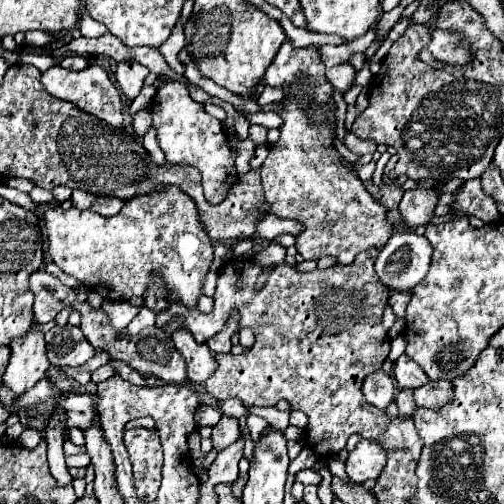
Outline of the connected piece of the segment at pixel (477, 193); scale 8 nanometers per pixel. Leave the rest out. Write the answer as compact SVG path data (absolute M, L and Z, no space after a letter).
M481 178L467 180L463 184L463 188L455 194L455 204L451 208L453 208L453 212L463 212L467 216L477 216L485 224L501 218L501 214L495 208L493 198L483 192Z

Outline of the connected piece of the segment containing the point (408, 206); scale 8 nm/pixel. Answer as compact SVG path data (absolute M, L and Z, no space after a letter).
M419 180L417 188L407 190L403 194L399 212L407 224L405 224L405 228L395 226L397 232L415 230L417 226L429 224L433 220L435 206L439 202L439 192L437 192L439 186L441 186L441 182L437 182L437 180Z

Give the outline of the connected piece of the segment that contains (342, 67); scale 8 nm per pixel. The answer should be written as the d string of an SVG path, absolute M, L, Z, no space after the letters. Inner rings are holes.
M345 62L345 64L339 64L339 66L327 68L325 76L329 78L329 82L331 82L333 88L337 88L337 90L341 90L345 94L351 88L353 80L355 80L355 70L353 70L351 64Z

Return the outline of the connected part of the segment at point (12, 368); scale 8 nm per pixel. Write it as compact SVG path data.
M31 322L31 330L27 330L21 338L13 338L9 348L11 358L3 374L3 384L21 396L43 380L49 368L43 332L39 330L37 322Z

